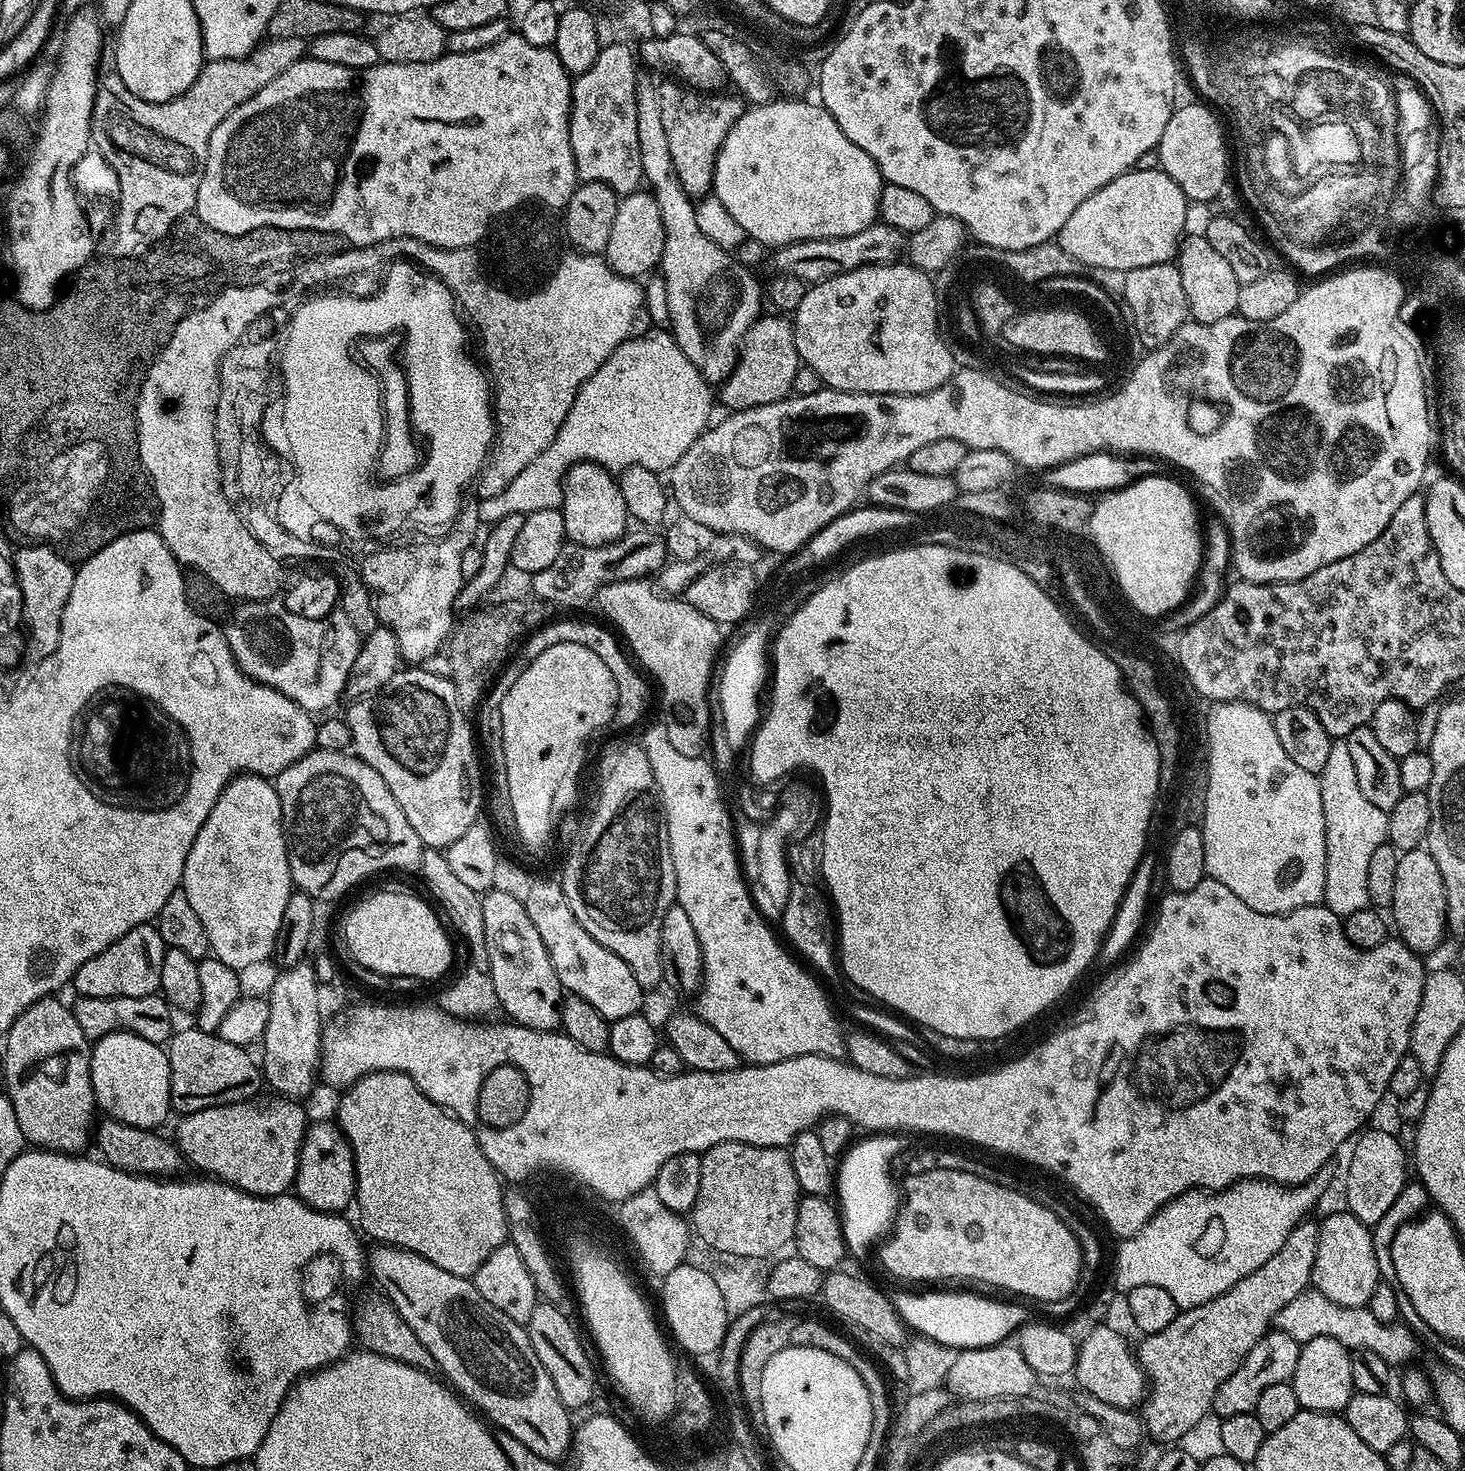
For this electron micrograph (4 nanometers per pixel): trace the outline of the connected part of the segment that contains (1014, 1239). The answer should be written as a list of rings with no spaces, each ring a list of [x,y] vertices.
[[[930,1170],[929,1173],[914,1174],[905,1179],[902,1186],[902,1211],[892,1228],[890,1235],[883,1241],[884,1249],[880,1252],[880,1260],[884,1268],[892,1276],[900,1280],[981,1280],[984,1284],[993,1284],[996,1288],[1005,1288],[1008,1292],[1017,1292],[1020,1296],[1029,1296],[1032,1300],[1047,1302],[1050,1300],[1064,1300],[1071,1296],[1080,1283],[1082,1271],[1082,1257],[1080,1244],[1074,1234],[1063,1225],[1045,1206],[1026,1198],[1015,1188],[1007,1188],[987,1181],[986,1178],[976,1177],[974,1174],[959,1172],[958,1170]]]

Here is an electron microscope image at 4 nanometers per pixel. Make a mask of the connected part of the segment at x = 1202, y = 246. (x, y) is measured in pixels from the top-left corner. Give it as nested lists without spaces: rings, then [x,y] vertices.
[[[1203,234],[1183,237],[1174,263],[1182,274],[1182,290],[1186,290],[1189,317],[1197,324],[1222,322],[1222,318],[1237,315],[1238,290],[1240,283],[1234,278],[1234,269],[1228,265],[1222,254],[1217,254],[1214,246],[1206,242]]]

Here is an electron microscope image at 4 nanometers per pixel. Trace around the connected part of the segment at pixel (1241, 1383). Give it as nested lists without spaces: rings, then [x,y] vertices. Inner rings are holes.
[[[1275,1330],[1268,1331],[1254,1346],[1254,1350],[1250,1350],[1250,1354],[1242,1358],[1238,1370],[1234,1370],[1234,1374],[1230,1374],[1230,1378],[1226,1378],[1222,1386],[1218,1386],[1218,1394],[1214,1394],[1212,1412],[1218,1414],[1217,1417],[1220,1418],[1255,1412],[1258,1398],[1265,1390],[1270,1386],[1287,1384],[1291,1381],[1294,1366],[1298,1366],[1300,1346],[1297,1340],[1290,1338],[1290,1334],[1282,1334]]]

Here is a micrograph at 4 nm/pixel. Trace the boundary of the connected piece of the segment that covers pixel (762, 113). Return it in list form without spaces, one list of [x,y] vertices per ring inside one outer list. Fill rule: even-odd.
[[[773,98],[766,104],[749,107],[734,122],[716,159],[712,179],[714,195],[742,226],[747,239],[765,244],[768,250],[803,240],[858,234],[858,230],[866,230],[866,226],[878,220],[880,192],[886,181],[874,158],[842,134],[842,126],[834,122],[823,104],[811,104],[804,99],[808,98]]]

